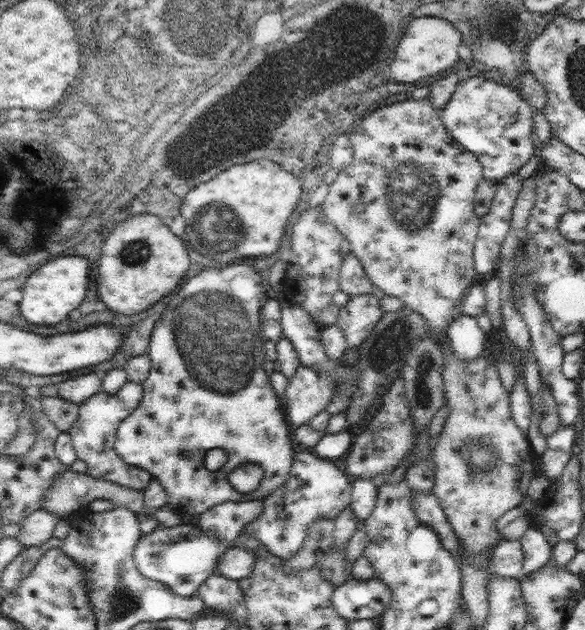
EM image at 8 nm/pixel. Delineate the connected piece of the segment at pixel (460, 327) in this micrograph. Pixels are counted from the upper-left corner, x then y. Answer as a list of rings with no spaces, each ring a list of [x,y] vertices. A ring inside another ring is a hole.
[[[458,313],[447,329],[450,346],[461,360],[478,358],[483,352],[485,334],[476,317]]]

